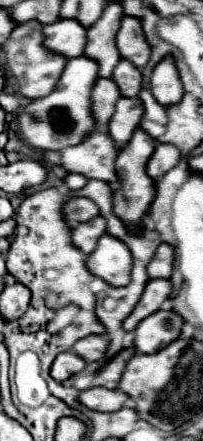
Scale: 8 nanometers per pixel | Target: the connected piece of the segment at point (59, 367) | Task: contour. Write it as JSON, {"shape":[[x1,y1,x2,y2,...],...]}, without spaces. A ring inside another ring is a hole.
{"shape":[[62,352,56,356,54,364,52,364,52,370,50,370,50,376,58,382,64,382,68,380,70,376,78,374,80,370,86,368,86,362,78,356,78,354,72,354,72,352]]}

